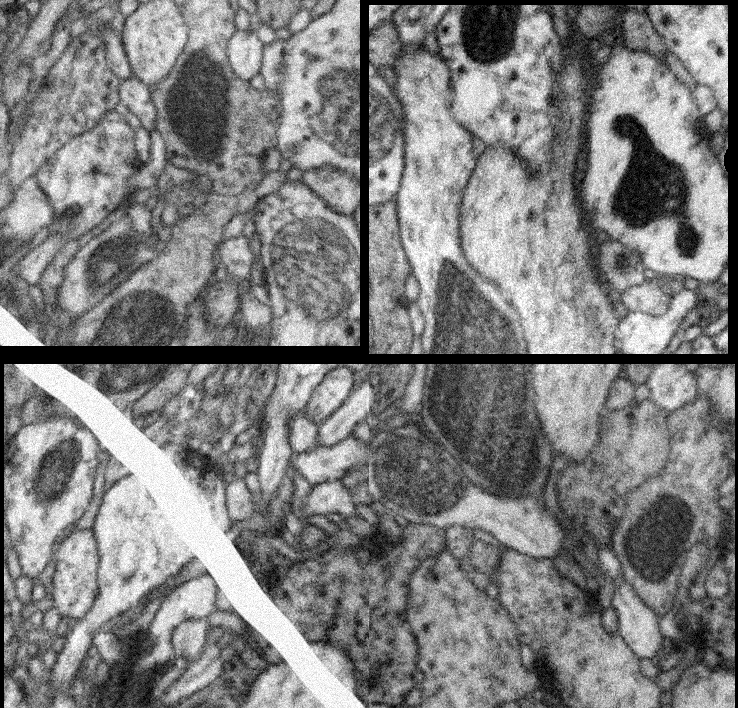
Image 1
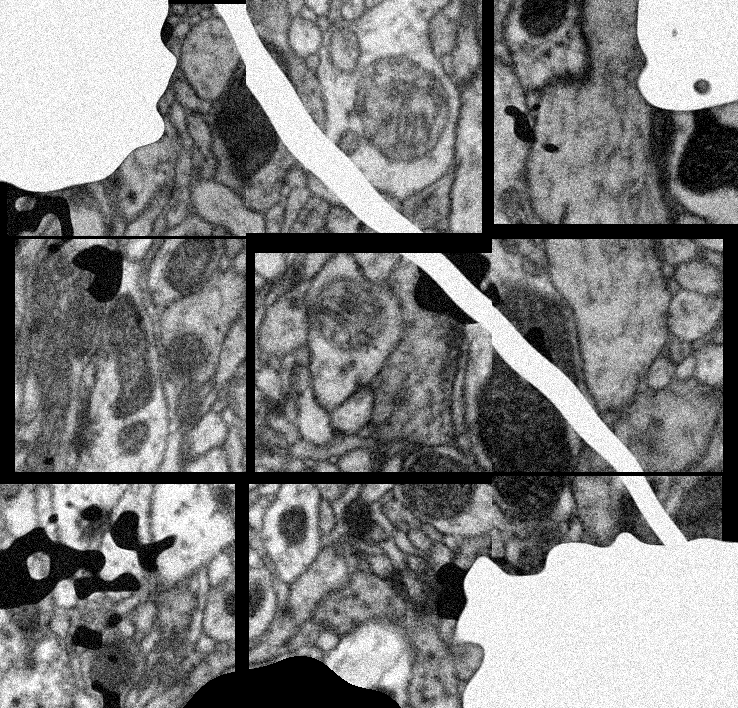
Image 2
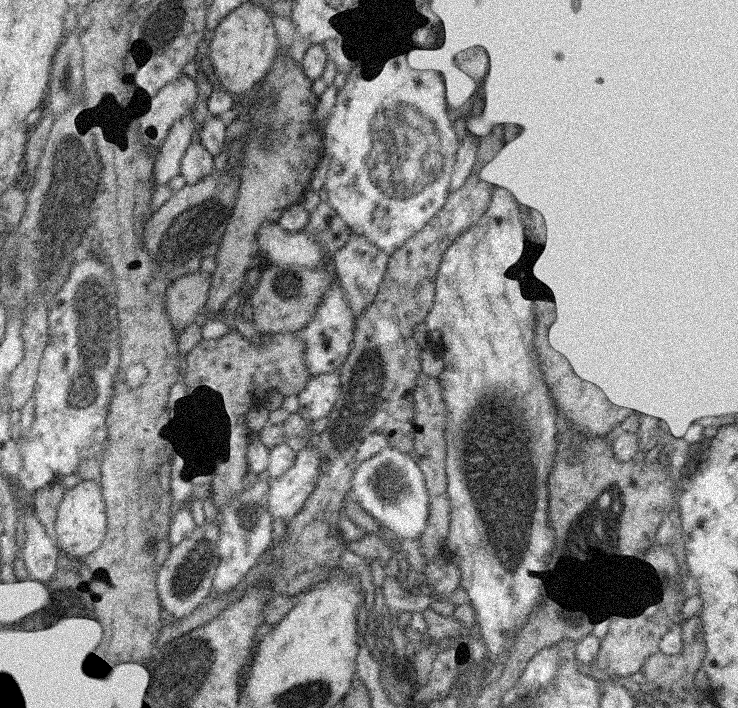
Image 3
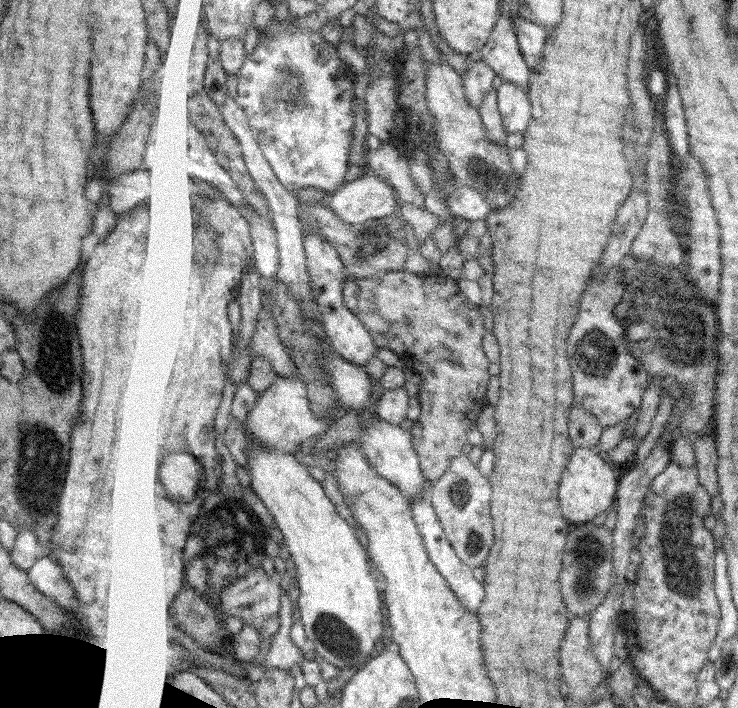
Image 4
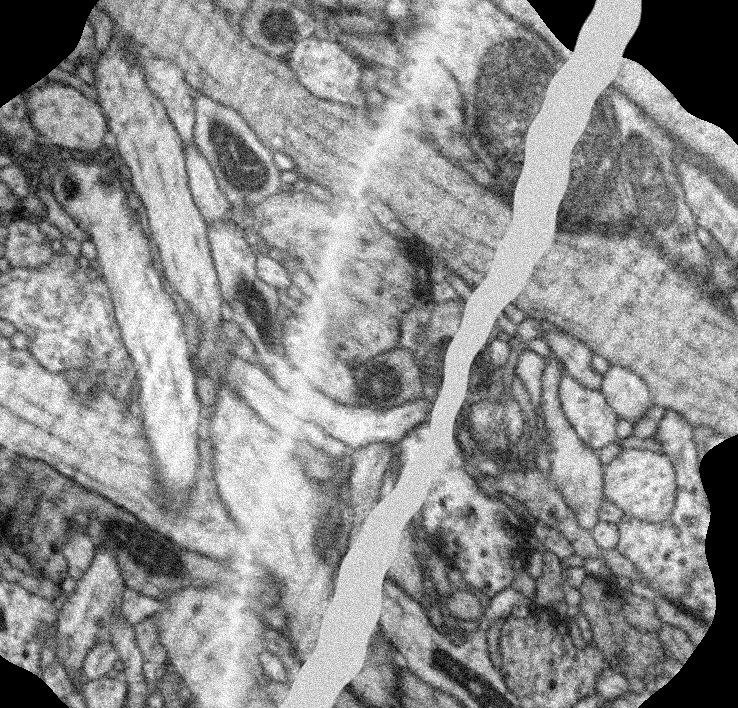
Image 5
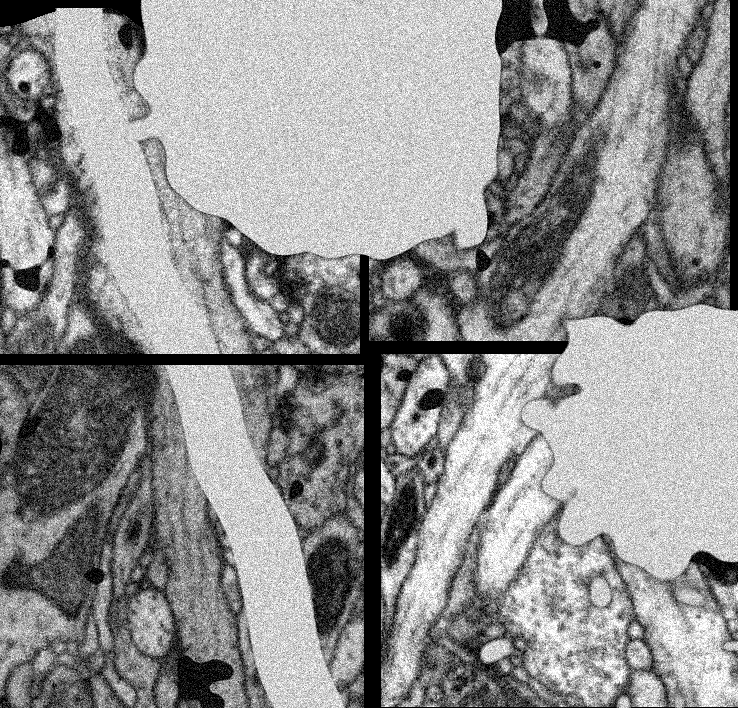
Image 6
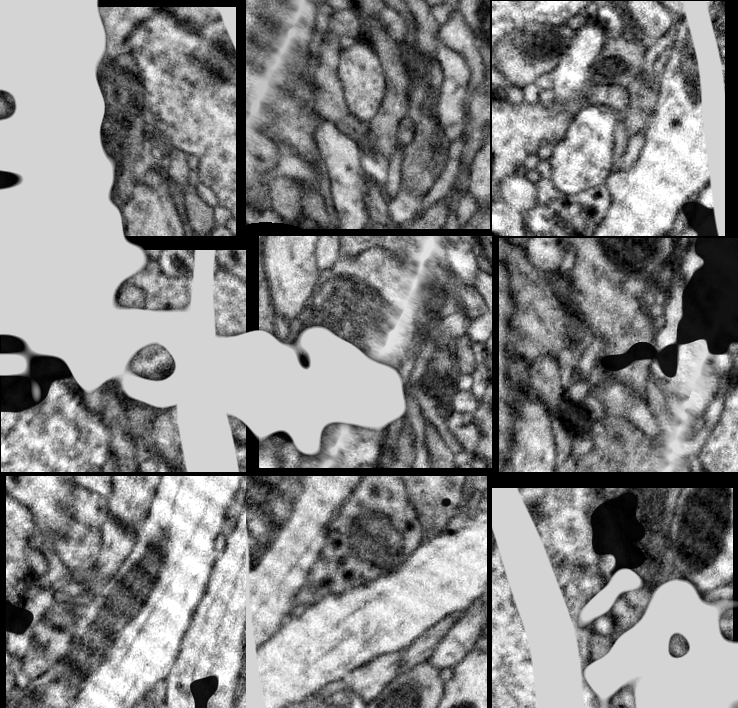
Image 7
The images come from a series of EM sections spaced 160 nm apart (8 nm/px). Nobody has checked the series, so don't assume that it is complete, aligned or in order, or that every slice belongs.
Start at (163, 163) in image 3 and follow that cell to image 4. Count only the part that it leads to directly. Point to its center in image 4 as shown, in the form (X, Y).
(501, 53)

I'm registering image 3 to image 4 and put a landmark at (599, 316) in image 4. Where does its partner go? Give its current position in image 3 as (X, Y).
(83, 346)

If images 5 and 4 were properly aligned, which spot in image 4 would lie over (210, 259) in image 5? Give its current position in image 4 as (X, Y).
(368, 454)

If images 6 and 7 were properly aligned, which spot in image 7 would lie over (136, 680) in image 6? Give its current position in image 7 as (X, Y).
(343, 135)

